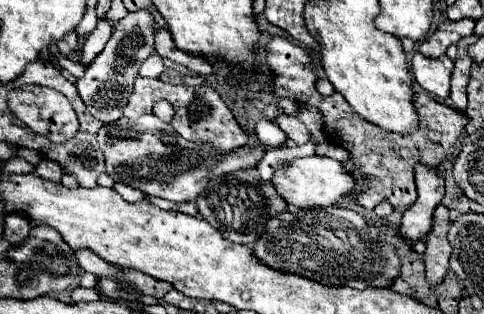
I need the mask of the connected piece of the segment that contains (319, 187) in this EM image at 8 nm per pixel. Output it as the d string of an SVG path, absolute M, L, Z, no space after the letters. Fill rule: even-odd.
M320 155L290 161L286 171L276 171L272 183L288 205L296 205L300 209L330 207L342 199L352 199L358 191L356 177L350 175L350 171L344 169L344 165L340 161L330 159L330 157L320 157Z

